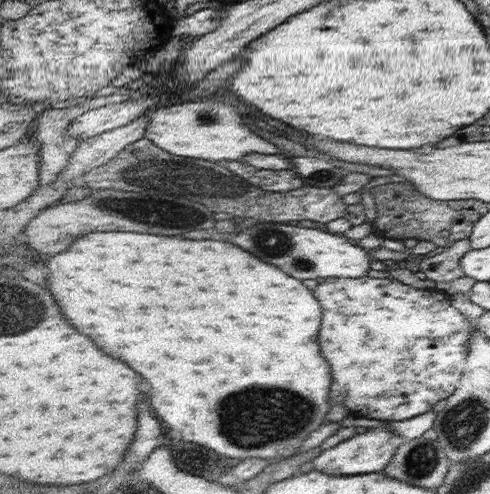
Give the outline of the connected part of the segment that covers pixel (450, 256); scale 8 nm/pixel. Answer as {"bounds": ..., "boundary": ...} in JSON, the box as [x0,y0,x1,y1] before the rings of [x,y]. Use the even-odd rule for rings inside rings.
{"bounds":[416,238,471,282],"boundary":[[[469,238],[460,239],[447,247],[440,254],[423,259],[416,266],[423,270],[427,278],[434,282],[450,282],[465,276],[461,267],[461,258],[471,249]]]}

